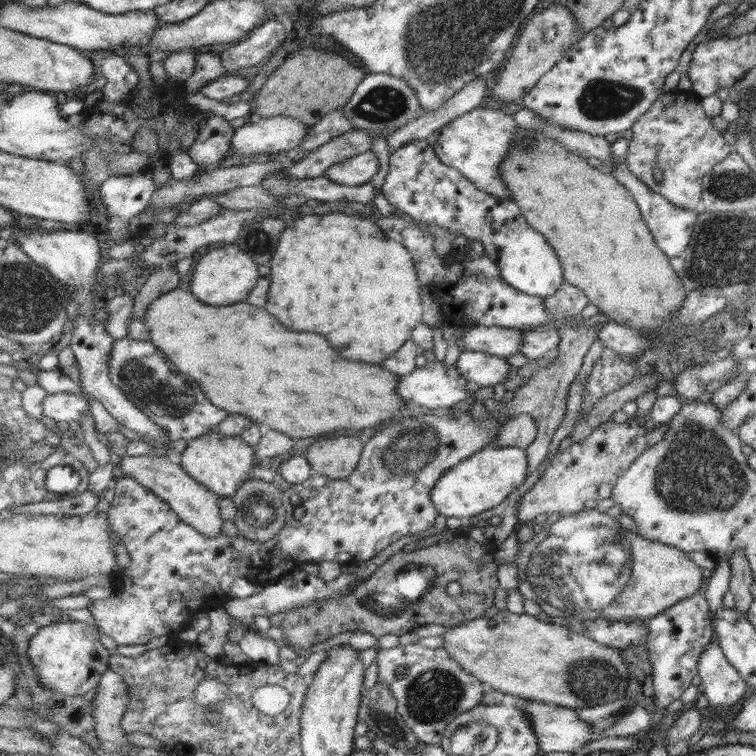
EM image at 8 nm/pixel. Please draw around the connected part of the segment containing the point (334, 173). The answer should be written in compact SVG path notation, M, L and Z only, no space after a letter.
M372 150L332 164L326 170L326 177L337 184L359 186L371 182L371 178L379 172L379 158Z

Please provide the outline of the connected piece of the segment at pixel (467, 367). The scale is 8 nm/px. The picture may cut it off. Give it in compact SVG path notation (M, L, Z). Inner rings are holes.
M464 351L458 357L456 364L465 379L480 387L505 382L509 378L510 368L513 367L503 357L474 351Z

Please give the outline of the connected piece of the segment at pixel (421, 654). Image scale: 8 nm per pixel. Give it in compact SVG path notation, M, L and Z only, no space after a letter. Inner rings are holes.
M419 643L382 648L377 653L379 667L378 682L387 685L398 700L399 714L415 731L423 743L441 745L447 726L454 718L475 708L483 700L483 686L475 675L469 674L457 659L441 648L427 648ZM407 666L409 673L397 678L397 668Z

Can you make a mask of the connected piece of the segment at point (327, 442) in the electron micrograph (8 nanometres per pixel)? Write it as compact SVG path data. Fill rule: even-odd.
M339 436L339 438L332 437L314 442L306 456L315 472L332 479L344 479L359 466L364 450L365 444L359 438L355 438L355 436Z

